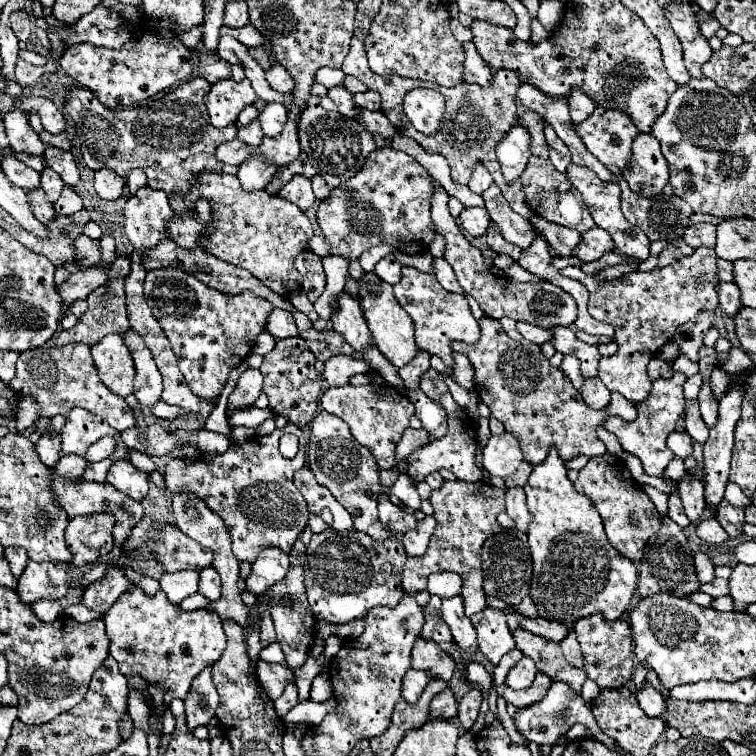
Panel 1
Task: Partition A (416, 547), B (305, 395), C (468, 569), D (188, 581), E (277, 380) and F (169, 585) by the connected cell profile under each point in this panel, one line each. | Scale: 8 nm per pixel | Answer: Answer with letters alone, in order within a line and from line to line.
A
B E
C
D F

